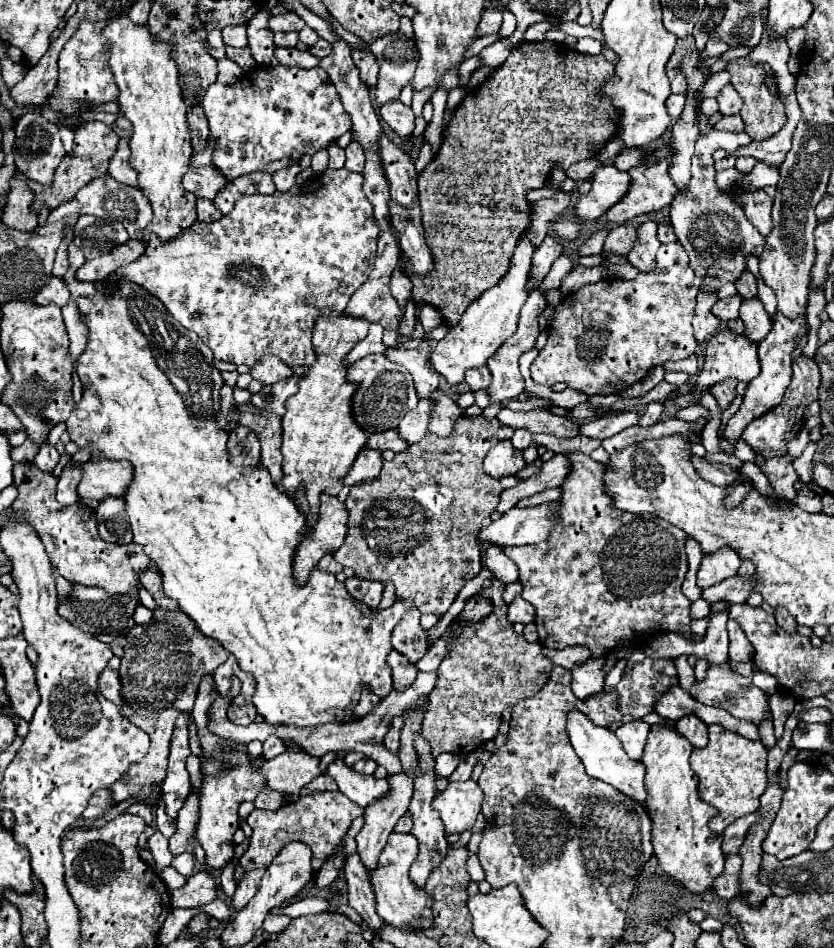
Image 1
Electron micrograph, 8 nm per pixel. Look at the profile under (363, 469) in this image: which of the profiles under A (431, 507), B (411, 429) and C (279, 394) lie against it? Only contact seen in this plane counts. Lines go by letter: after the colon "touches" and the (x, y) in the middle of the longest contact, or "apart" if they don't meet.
A: touches (373, 480)
B: apart
C: apart

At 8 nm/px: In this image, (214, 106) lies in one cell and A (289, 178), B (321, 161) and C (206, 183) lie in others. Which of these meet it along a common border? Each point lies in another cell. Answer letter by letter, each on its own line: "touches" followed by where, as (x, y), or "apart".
A: touches (284, 168)
B: touches (318, 150)
C: touches (213, 165)

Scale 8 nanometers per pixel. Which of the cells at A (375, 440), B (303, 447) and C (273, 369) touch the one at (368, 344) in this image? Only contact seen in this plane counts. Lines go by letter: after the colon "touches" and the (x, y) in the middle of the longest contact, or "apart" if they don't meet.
A: apart
B: touches (353, 346)
C: apart

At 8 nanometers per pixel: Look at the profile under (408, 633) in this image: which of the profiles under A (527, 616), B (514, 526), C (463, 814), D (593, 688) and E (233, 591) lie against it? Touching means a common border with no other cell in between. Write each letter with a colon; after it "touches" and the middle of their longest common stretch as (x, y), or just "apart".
A: apart
B: apart
C: apart
D: apart
E: touches (395, 625)

